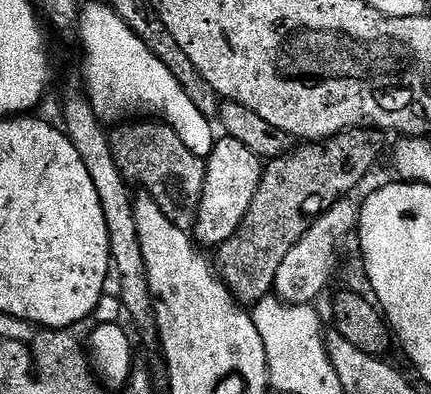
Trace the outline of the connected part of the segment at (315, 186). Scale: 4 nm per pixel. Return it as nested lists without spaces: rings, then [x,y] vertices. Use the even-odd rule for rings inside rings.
[[[375,130],[343,132],[339,136],[332,136],[330,140],[300,143],[294,150],[270,161],[264,167],[257,194],[253,198],[253,206],[249,206],[249,214],[245,214],[241,226],[237,226],[233,238],[219,245],[213,256],[214,271],[233,294],[236,304],[254,306],[260,304],[266,296],[272,295],[275,275],[281,262],[285,262],[289,250],[293,250],[293,246],[301,242],[305,230],[309,230],[316,216],[329,211],[337,201],[350,197],[351,191],[374,170],[375,163],[383,152],[382,139],[384,140],[384,137]]]

